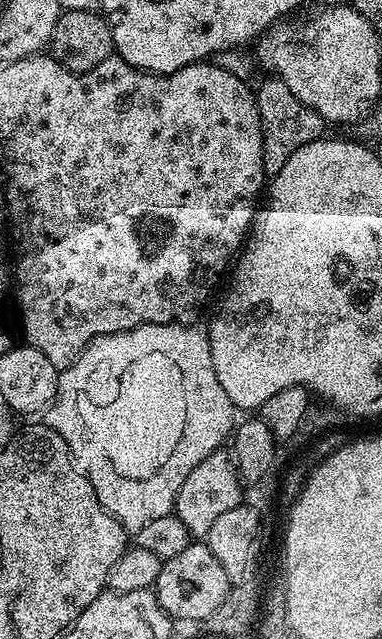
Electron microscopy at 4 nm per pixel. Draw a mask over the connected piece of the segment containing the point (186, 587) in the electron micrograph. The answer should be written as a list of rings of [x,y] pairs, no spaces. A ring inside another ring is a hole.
[[[192,543],[178,555],[166,558],[161,567],[161,575],[157,575],[153,586],[155,598],[161,607],[176,622],[199,621],[206,622],[207,618],[225,603],[225,595],[231,590],[231,580],[225,575],[225,567],[217,563],[213,551],[205,543]]]

